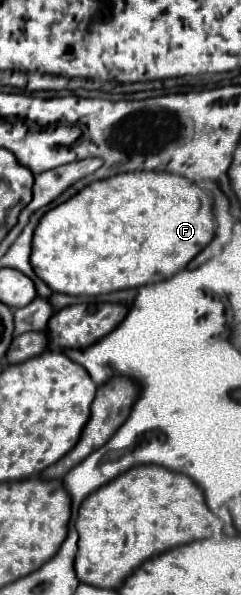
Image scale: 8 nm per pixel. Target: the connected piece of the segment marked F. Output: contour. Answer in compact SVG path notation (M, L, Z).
M132 171L132 173L120 173L102 181L94 181L86 185L82 191L78 191L74 197L64 201L62 205L50 209L42 219L40 225L36 227L36 237L32 241L32 269L34 273L56 293L66 293L66 295L102 295L102 293L112 293L120 289L132 289L156 281L164 281L176 271L182 271L214 237L216 231L216 221L212 215L212 201L208 193L196 185L194 181L182 177L182 175L172 175L168 171Z

